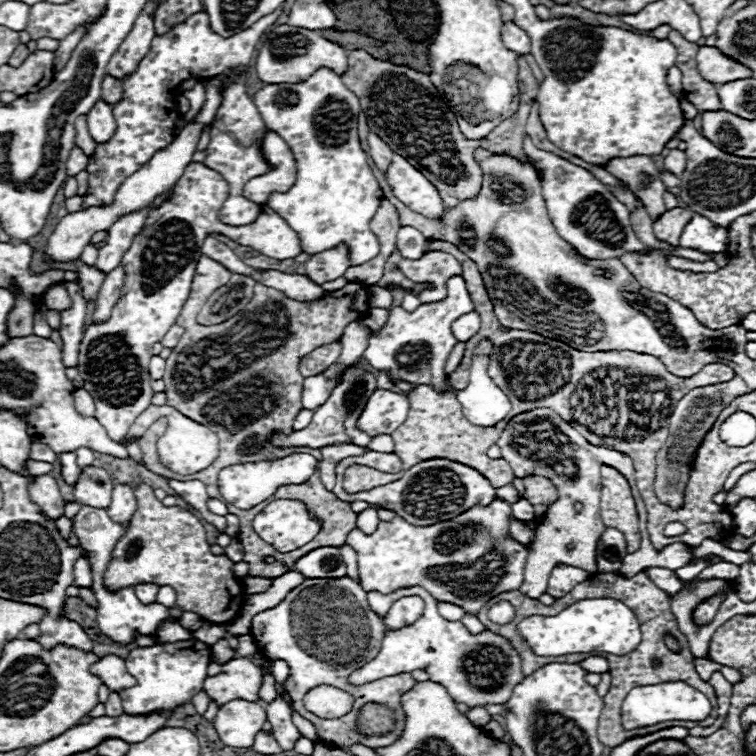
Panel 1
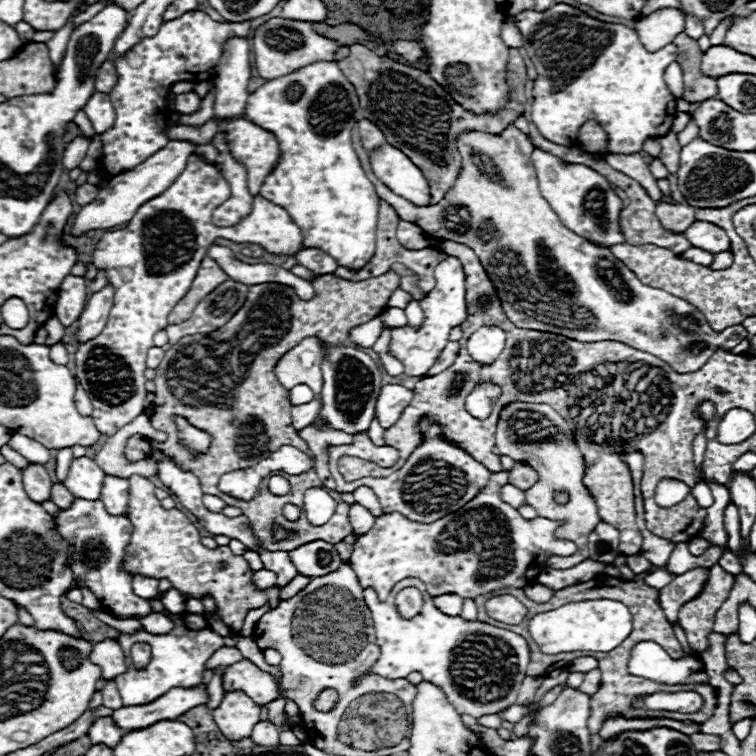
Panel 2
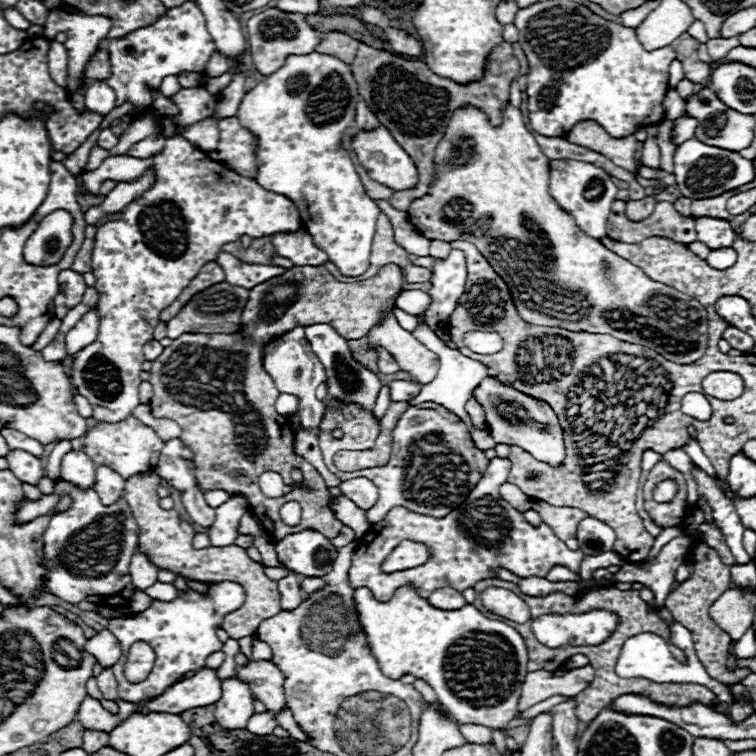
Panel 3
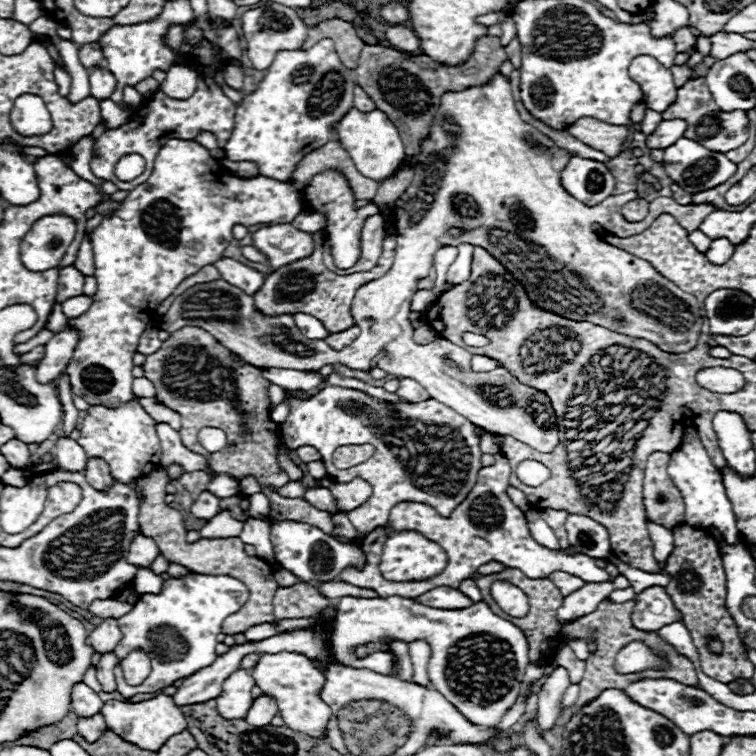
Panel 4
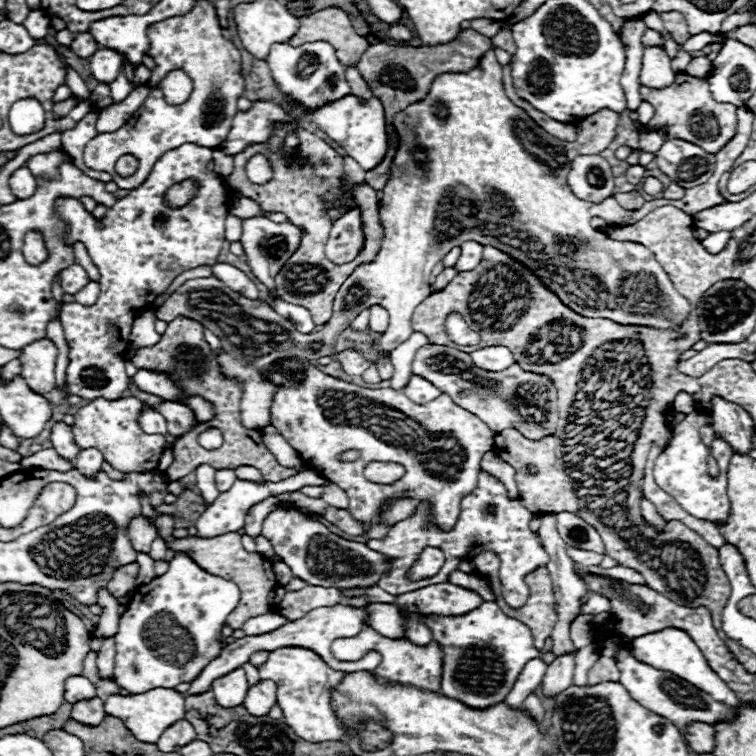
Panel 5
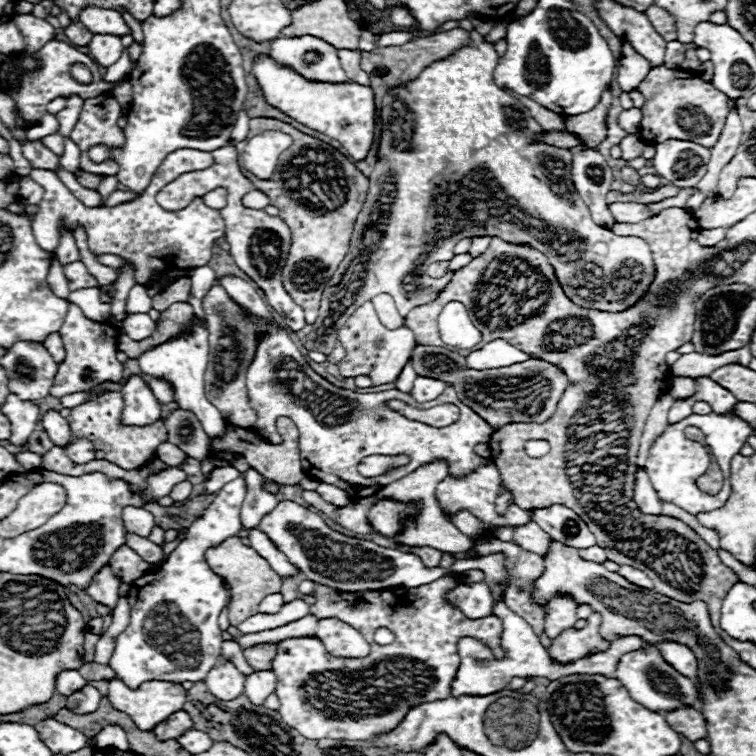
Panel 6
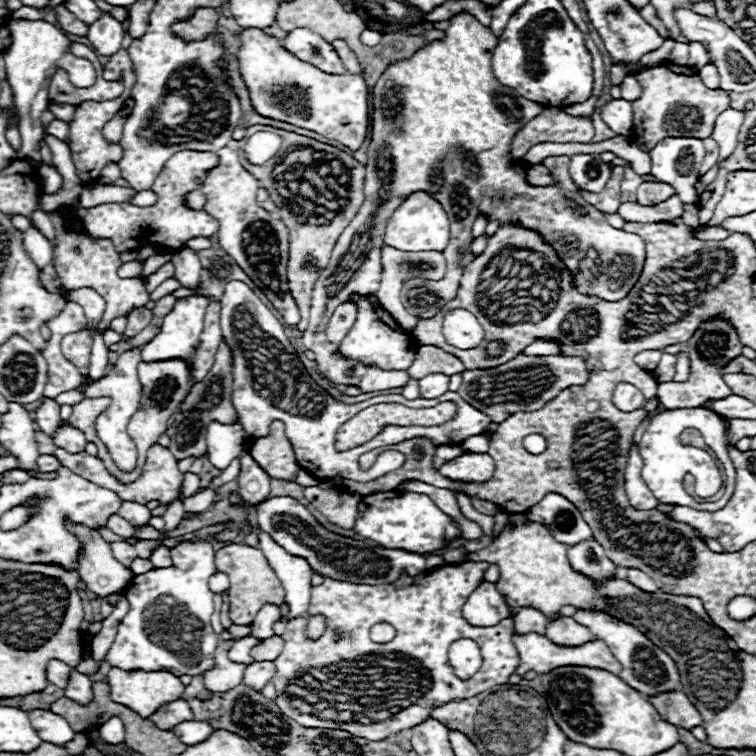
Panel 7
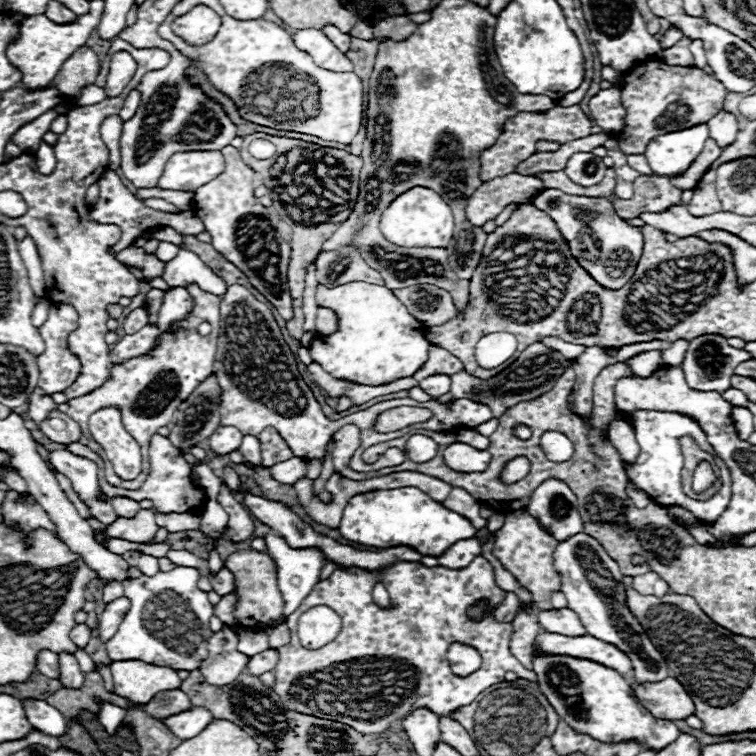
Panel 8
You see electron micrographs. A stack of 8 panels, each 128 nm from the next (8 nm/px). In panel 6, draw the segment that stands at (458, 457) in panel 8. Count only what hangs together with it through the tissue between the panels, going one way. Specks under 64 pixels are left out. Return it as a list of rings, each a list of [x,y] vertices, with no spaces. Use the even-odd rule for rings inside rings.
[[[482,462],[474,472],[466,474],[466,476],[446,476],[438,486],[436,486],[436,500],[438,504],[444,508],[444,510],[450,510],[450,512],[456,512],[456,510],[468,510],[472,512],[476,518],[482,520],[484,528],[488,530],[492,524],[508,524],[508,526],[520,526],[520,524],[526,524],[530,522],[530,512],[528,510],[522,510],[518,508],[516,504],[508,508],[508,512],[504,516],[498,516],[496,510],[494,510],[494,500],[496,500],[496,494],[502,492],[502,484],[500,484],[500,476],[498,476],[498,470],[494,464],[490,462]]]

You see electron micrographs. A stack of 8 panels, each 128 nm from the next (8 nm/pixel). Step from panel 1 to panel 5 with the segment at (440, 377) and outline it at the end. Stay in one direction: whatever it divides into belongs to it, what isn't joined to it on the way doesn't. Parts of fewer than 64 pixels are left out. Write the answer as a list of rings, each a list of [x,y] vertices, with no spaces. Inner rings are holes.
[[[468,240],[468,242],[464,242],[460,248],[462,248],[462,254],[460,254],[458,262],[454,264],[456,270],[458,270],[458,272],[466,272],[466,270],[470,270],[470,268],[476,268],[476,266],[480,264],[480,260],[482,260],[482,250],[484,250],[484,246],[478,244],[478,242],[474,242],[474,240]]]

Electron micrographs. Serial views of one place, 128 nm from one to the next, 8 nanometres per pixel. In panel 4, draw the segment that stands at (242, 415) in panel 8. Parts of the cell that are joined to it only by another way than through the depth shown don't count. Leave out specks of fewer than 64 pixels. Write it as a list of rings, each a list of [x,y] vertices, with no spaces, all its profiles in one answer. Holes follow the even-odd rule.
[[[222,258],[214,266],[218,266],[222,280],[226,280],[228,284],[232,284],[236,288],[242,288],[242,292],[246,292],[250,296],[254,296],[260,290],[260,286],[264,284],[264,274],[260,274],[258,270],[252,270],[232,258]],[[326,386],[306,400],[286,396],[286,402],[290,412],[280,430],[290,450],[312,446],[320,452],[328,476],[336,482],[362,478],[372,486],[372,496],[348,512],[360,538],[374,528],[388,526],[388,514],[400,502],[428,504],[448,518],[476,484],[478,470],[482,468],[478,426],[434,398],[418,404],[378,402],[362,390]],[[346,444],[372,444],[376,450],[370,460],[348,470],[338,470],[332,464],[332,452]],[[394,531],[394,548],[384,542],[380,572],[386,580],[410,582],[428,580],[446,566],[446,552],[438,544],[416,531]]]

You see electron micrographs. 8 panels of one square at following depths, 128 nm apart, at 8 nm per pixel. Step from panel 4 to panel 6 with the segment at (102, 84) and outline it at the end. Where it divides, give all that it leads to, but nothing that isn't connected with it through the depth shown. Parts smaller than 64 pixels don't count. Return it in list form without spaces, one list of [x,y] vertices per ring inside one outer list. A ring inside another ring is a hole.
[[[94,34],[90,40],[90,56],[94,56],[94,60],[106,68],[122,56],[122,50],[124,46],[114,34]]]

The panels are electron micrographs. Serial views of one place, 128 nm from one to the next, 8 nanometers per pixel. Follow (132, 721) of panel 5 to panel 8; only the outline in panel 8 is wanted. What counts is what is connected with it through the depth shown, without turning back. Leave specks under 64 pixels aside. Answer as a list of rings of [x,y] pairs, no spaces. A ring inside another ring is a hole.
[[[116,660],[110,664],[114,692],[136,704],[148,704],[154,694],[166,688],[180,688],[180,678],[170,666],[156,666],[142,660]]]

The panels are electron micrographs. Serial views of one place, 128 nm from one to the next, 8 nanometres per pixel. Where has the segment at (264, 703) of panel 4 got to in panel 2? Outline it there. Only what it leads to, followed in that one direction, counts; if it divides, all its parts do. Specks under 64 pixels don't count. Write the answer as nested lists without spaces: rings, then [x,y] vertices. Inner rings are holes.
[[[260,720],[254,724],[250,738],[262,746],[274,746],[274,744],[278,744],[278,732],[280,732],[278,726],[274,726],[268,720]]]

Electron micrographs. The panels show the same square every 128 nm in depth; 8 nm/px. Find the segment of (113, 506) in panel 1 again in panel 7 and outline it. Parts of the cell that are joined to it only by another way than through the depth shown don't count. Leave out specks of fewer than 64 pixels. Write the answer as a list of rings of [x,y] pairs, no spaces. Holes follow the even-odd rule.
[[[62,424],[58,426],[58,430],[52,434],[52,442],[58,448],[66,448],[68,452],[84,452],[88,440],[84,438],[84,432],[80,432],[78,428],[70,426],[70,424]]]

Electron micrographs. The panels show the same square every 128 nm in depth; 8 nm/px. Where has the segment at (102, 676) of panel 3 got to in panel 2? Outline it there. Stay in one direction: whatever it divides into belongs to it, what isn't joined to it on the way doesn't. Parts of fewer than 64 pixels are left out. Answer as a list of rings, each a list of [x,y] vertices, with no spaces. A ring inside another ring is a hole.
[[[106,680],[104,688],[102,688],[102,696],[104,696],[104,706],[108,706],[112,710],[122,708],[122,700],[120,700],[120,694],[118,694],[114,680]]]

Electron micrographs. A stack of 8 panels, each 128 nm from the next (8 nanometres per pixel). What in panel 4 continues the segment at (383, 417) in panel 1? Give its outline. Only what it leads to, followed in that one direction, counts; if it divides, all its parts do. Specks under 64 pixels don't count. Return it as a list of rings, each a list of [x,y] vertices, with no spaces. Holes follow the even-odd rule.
[[[402,378],[400,380],[400,388],[396,392],[400,398],[404,400],[410,400],[410,402],[418,402],[418,400],[428,400],[428,392],[412,378]]]

